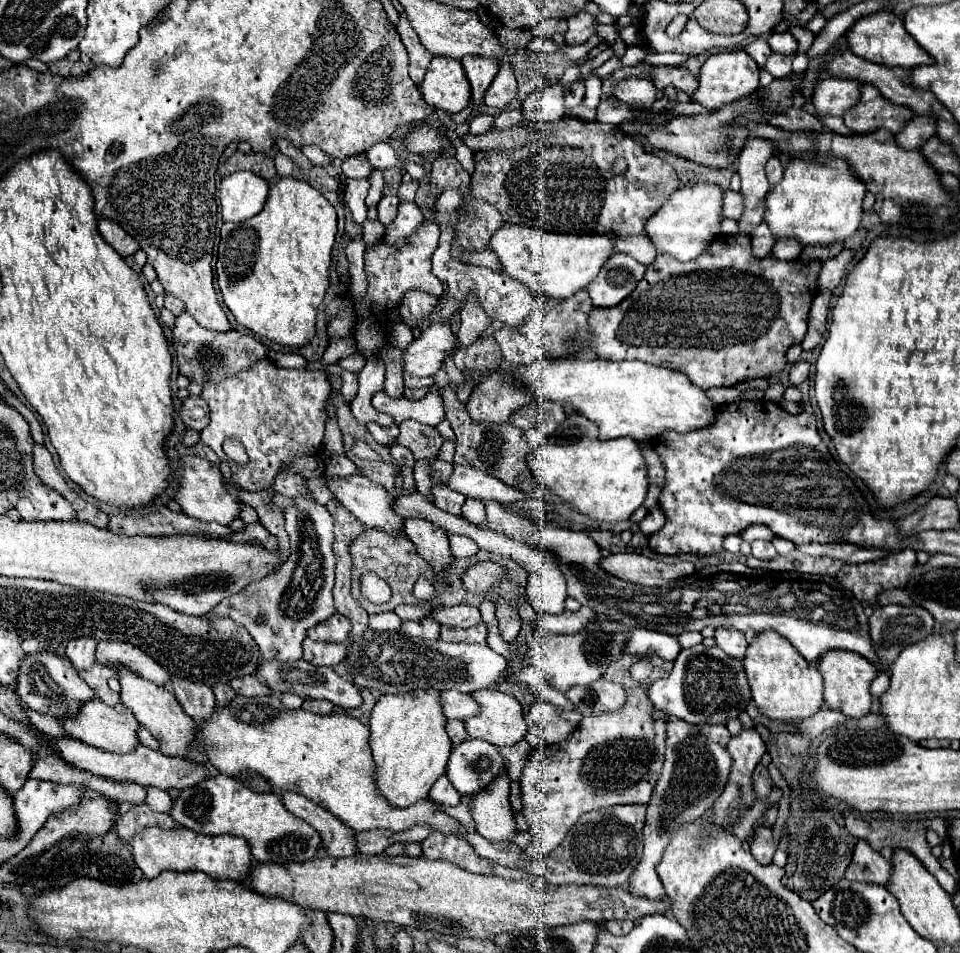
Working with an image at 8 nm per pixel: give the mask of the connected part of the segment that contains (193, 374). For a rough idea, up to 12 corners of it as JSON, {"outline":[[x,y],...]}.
{"outline":[[187,312],[173,344],[179,372],[221,380],[267,356],[255,336],[213,332]]}

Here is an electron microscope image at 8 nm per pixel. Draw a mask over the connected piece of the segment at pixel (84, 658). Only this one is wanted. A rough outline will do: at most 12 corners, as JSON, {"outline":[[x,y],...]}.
{"outline":[[95,638],[67,642],[67,658],[87,670],[97,648]]}

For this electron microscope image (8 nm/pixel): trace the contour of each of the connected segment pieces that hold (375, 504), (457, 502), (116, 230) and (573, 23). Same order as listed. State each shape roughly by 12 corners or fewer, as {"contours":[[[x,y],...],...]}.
{"contours":[[[361,474],[325,480],[367,528],[399,536],[395,498]],[[443,484],[431,486],[433,504],[461,514],[465,496]],[[99,220],[99,234],[119,256],[133,256],[137,242],[113,220]],[[595,16],[569,18],[567,44],[585,44],[597,30]]]}

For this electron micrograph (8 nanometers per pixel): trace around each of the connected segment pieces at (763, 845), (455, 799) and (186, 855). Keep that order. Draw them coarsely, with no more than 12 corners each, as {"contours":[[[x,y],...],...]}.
{"contours":[[[769,826],[751,838],[751,854],[763,866],[771,864],[777,844]],[[441,774],[429,796],[443,806],[457,806],[461,794]],[[187,828],[141,830],[131,840],[147,878],[201,870],[245,882],[253,866],[241,836]]]}

